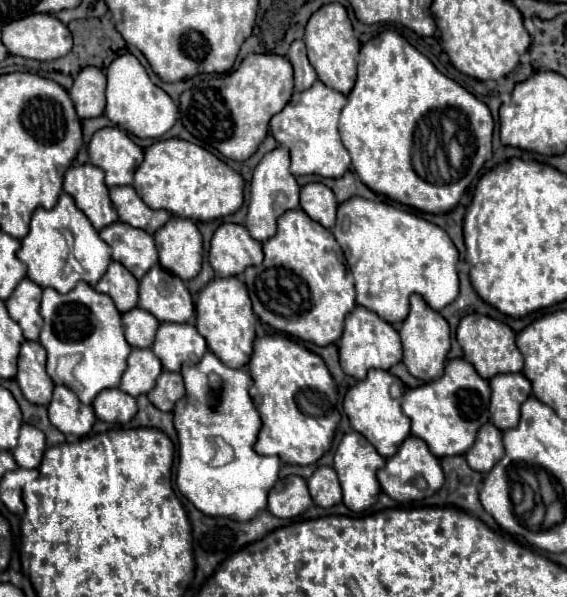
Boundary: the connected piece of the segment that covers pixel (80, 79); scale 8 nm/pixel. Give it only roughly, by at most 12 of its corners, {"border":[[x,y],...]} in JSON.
{"border":[[84,67],[68,91],[80,119],[106,107],[106,75]]}

